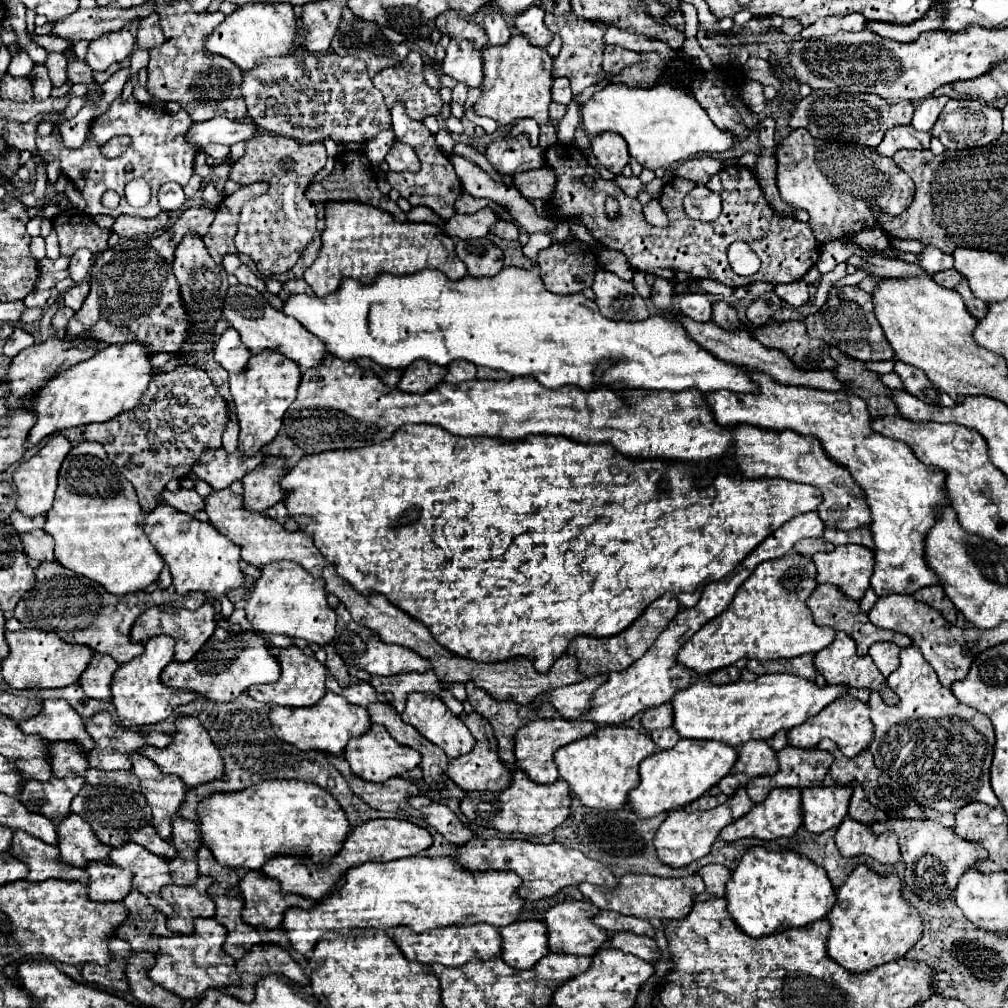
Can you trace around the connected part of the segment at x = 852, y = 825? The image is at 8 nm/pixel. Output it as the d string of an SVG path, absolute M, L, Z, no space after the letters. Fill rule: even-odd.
M845 818L835 834L835 844L845 858L855 854L869 854L879 862L895 864L899 860L899 842L895 832L873 834L867 824Z

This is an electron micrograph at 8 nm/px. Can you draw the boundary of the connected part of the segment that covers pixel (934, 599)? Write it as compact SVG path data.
M937 584L937 586L923 588L923 590L917 590L913 596L915 596L919 602L923 602L923 604L931 606L933 610L941 612L949 624L955 624L957 610L953 608L953 604L949 602L949 598L945 596L945 592L943 592L943 588L941 588L939 584Z

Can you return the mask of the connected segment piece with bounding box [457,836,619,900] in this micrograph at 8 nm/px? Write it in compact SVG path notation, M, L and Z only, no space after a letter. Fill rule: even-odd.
M471 838L465 846L457 848L459 856L457 862L463 864L471 872L479 870L513 870L523 878L521 886L521 896L527 898L531 892L531 900L541 900L541 898L551 898L559 890L567 886L579 886L581 882L597 884L597 886L607 886L615 888L619 880L611 874L607 866L603 866L597 860L587 858L583 852L577 850L567 850L557 842L551 844L535 844L529 840L513 840L513 838Z

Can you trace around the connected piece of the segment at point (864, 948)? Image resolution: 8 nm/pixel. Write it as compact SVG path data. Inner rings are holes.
M865 864L857 866L837 890L837 902L827 918L831 920L831 936L827 942L829 956L845 970L857 974L903 958L923 934L919 912L901 896L899 876L881 876L871 872Z

